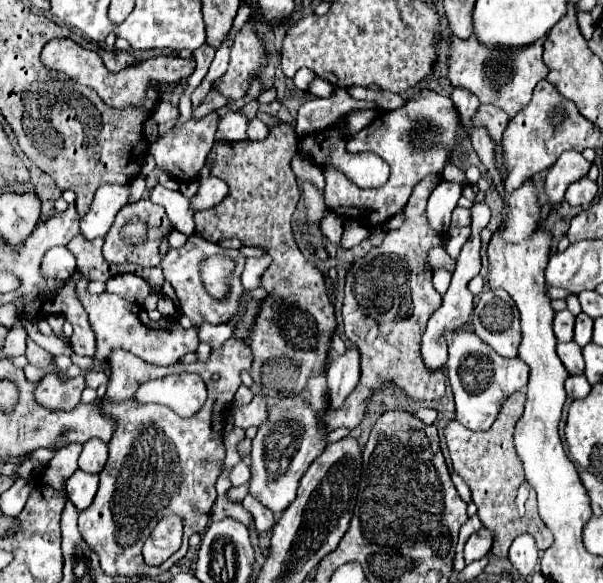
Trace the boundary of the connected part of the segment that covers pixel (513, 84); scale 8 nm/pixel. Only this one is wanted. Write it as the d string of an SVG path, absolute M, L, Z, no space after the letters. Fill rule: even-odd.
M474 35L470 39L452 39L452 55L450 55L450 81L454 87L464 87L472 91L480 103L490 103L500 107L508 117L514 117L520 109L524 109L538 81L546 79L548 67L542 61L542 43L544 39L534 41L528 47L486 47Z

